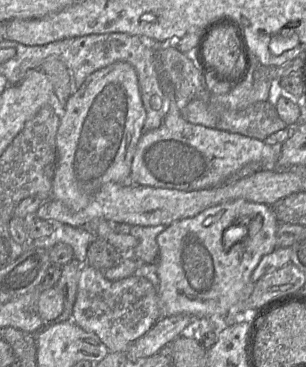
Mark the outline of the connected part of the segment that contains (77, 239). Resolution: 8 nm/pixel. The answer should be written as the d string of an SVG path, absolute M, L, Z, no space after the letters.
M57 224L49 236L34 240L33 246L48 251L58 243L65 243L73 249L74 259L86 264L88 247L96 238L97 236L90 229Z

